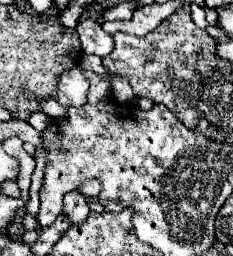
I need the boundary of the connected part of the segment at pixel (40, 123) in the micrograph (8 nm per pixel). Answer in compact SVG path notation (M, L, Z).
M35 111L35 113L29 117L29 123L30 125L33 125L37 131L43 132L45 127L49 127L51 117L49 117L49 115L45 115L43 111Z

